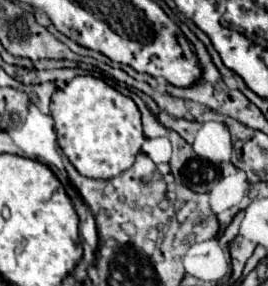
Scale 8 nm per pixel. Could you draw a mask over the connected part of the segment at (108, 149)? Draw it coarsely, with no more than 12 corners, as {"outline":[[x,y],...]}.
{"outline":[[103,79],[53,93],[57,143],[93,179],[145,141],[133,99]]}

